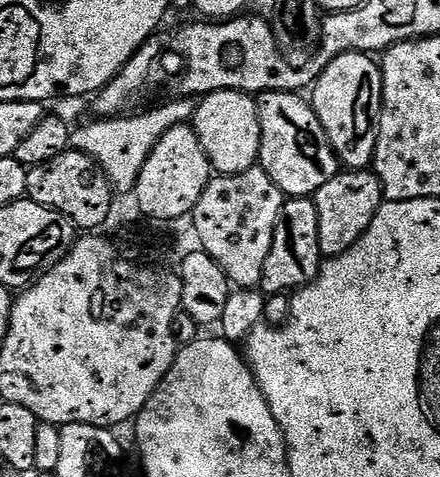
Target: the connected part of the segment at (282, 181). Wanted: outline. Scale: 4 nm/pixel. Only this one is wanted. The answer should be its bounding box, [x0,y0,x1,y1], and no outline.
[257,92,340,197]

